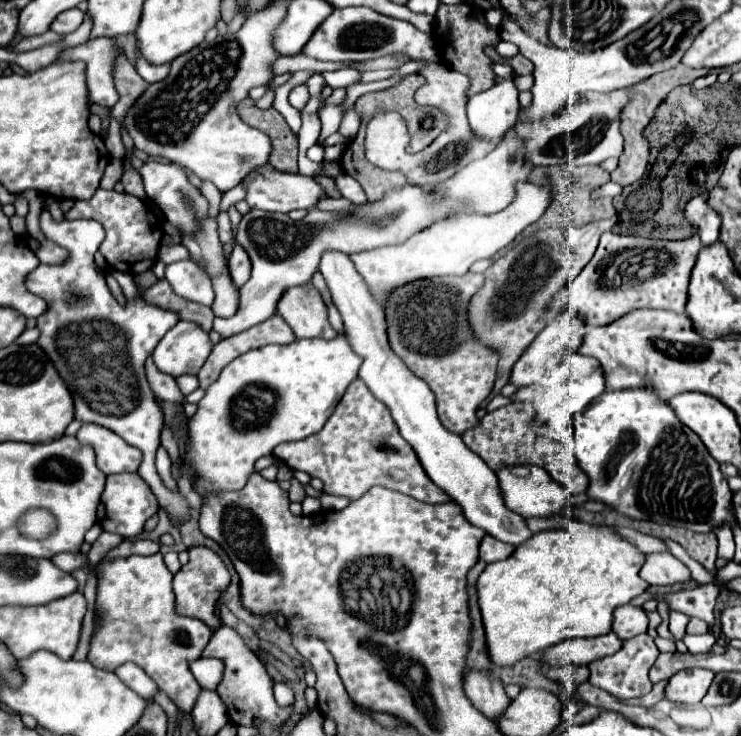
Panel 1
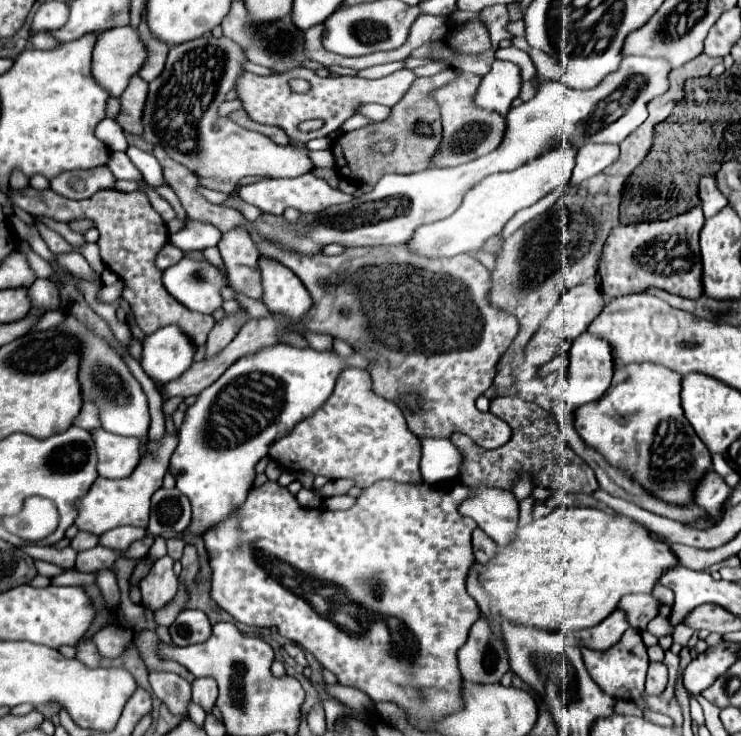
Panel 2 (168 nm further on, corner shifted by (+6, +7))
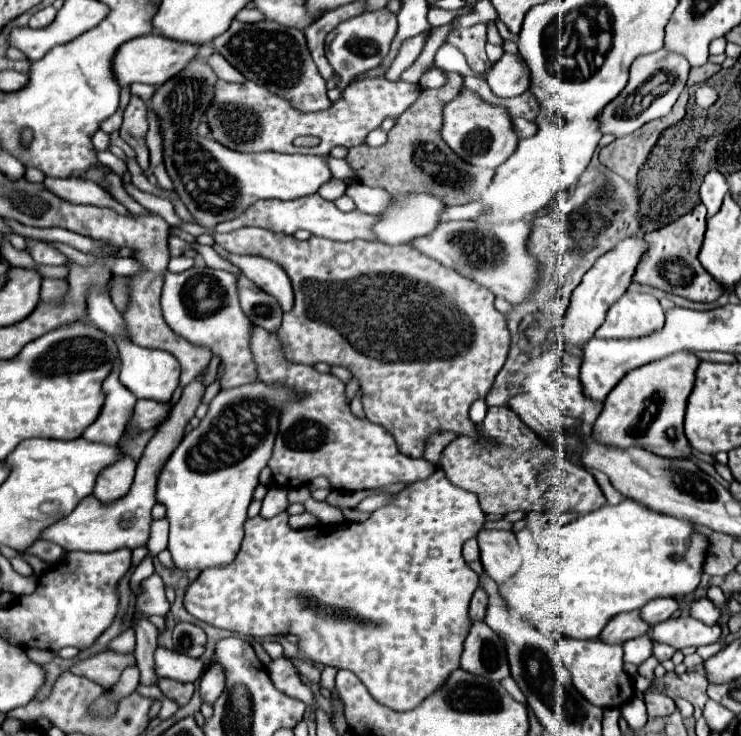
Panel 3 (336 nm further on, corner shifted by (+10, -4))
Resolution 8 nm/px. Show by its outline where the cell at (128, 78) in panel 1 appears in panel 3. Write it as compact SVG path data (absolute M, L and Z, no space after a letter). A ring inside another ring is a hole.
M131 96L129 106L125 108L123 114L123 124L121 124L121 138L135 150L137 162L143 170L149 168L149 150L145 144L145 134L147 134L147 106L141 98Z

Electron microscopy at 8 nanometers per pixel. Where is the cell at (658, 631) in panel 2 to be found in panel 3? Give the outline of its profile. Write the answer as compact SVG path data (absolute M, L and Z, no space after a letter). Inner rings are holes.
M653 644L653 656L659 658L659 662L665 662L665 660L671 660L671 656L675 654L677 650L673 646L667 646L667 644Z

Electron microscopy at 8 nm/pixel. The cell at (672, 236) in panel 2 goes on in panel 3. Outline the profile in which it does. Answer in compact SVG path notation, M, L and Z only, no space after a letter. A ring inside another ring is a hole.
M697 204L689 214L681 216L679 220L655 232L643 234L643 238L649 242L649 252L641 258L641 264L637 266L633 280L639 284L649 284L653 288L665 290L669 294L695 300L695 302L717 300L725 292L725 288L717 280L713 280L713 276L697 260L697 254L703 246L705 228L707 228L707 208L703 204Z

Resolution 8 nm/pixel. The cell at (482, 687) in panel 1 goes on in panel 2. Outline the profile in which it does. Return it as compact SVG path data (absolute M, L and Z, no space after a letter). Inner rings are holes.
M479 619L471 627L469 639L459 649L457 657L459 671L463 679L469 683L499 683L501 677L509 671L507 653L485 619Z

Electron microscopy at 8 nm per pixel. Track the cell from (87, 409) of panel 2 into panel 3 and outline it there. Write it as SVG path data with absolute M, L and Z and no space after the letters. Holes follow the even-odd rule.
M115 368L103 384L105 406L101 410L101 418L83 432L87 440L105 440L105 444L117 444L125 432L137 398L127 388L123 388L117 378L119 368Z

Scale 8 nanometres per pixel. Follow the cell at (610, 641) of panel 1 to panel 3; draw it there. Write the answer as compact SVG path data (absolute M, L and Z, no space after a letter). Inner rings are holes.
M639 610L621 612L605 626L605 632L601 632L599 638L609 644L621 644L629 638L637 638L641 634L647 634L649 628L651 626L641 618Z

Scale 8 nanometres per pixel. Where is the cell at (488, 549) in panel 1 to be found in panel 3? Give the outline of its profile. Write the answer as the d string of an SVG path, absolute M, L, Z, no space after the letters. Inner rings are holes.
M471 538L463 544L463 558L467 562L467 566L477 572L477 574L483 574L483 568L481 568L481 560L479 560L479 548L477 548L477 540Z

